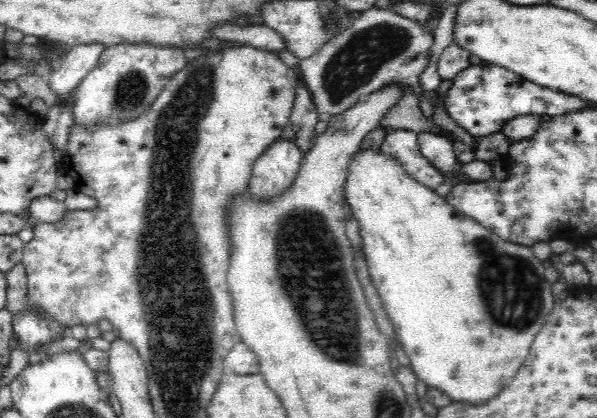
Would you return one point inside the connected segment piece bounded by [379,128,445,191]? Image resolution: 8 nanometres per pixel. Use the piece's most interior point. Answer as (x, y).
(401, 145)

